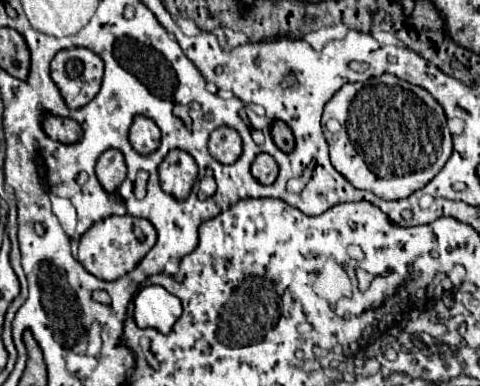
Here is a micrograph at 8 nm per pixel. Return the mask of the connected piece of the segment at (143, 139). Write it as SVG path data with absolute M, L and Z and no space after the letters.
M147 116L133 118L131 130L129 130L129 140L131 140L131 146L139 154L149 154L149 152L157 150L159 138L161 138L161 132L151 118L147 118Z

